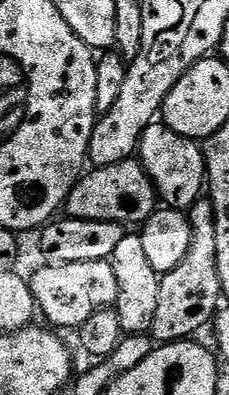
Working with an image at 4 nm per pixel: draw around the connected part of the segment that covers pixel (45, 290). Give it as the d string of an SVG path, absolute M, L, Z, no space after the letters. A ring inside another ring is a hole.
M93 260L92 262L72 262L71 264L45 265L35 276L29 277L30 289L39 313L46 315L45 323L55 329L81 328L92 314L105 308L114 308L118 302L116 286L116 270L112 270L109 260Z

